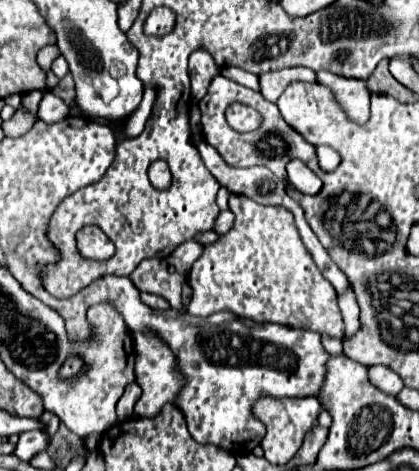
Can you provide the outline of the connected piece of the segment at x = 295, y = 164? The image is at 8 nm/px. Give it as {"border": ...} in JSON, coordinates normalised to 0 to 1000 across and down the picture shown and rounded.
{"border":[[[695,340],[685,348],[685,369],[690,391],[699,391],[723,412],[757,412],[766,403],[766,382],[718,340]]]}

